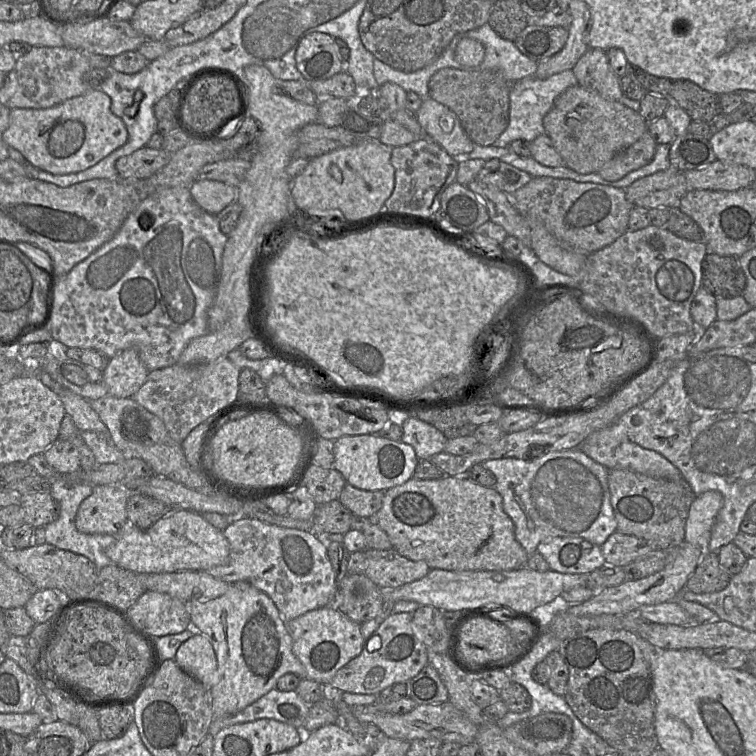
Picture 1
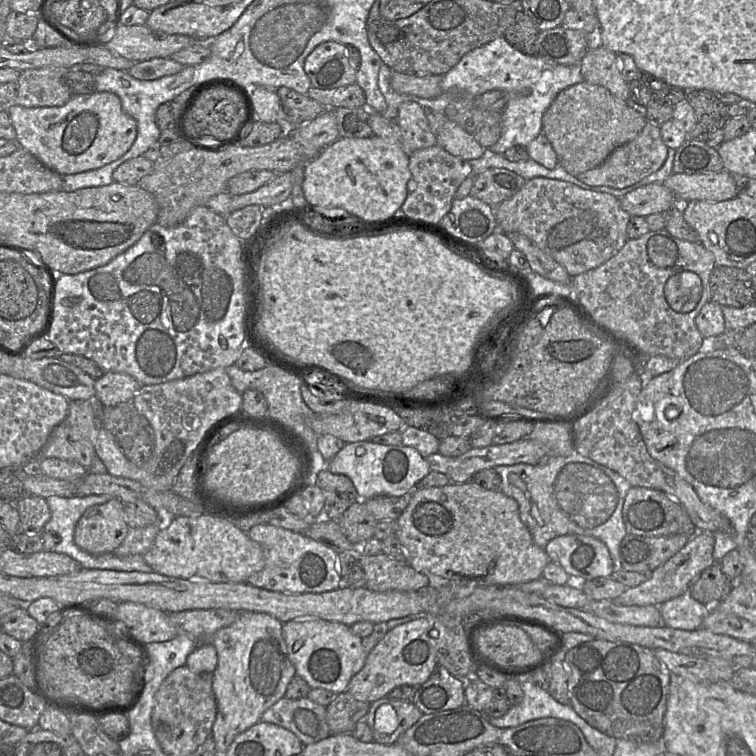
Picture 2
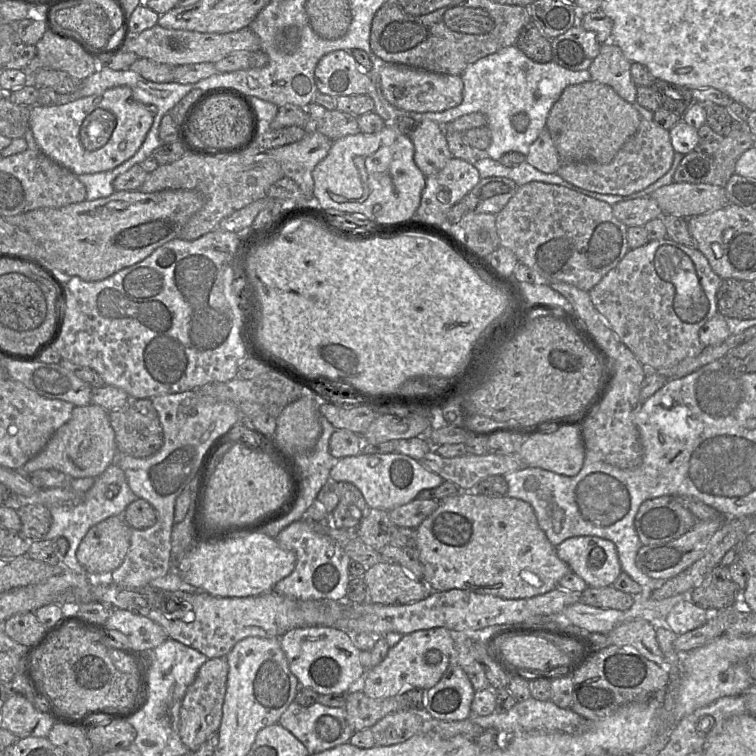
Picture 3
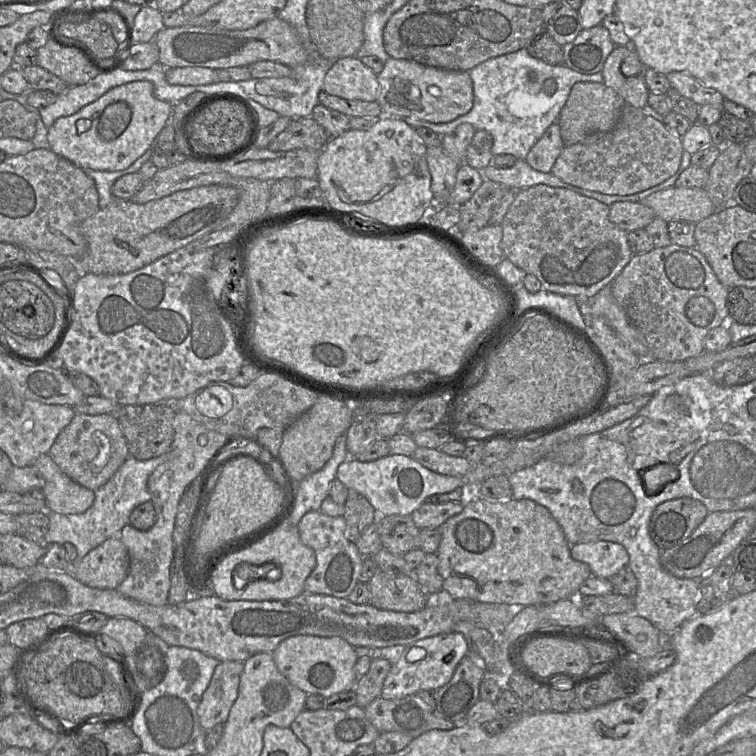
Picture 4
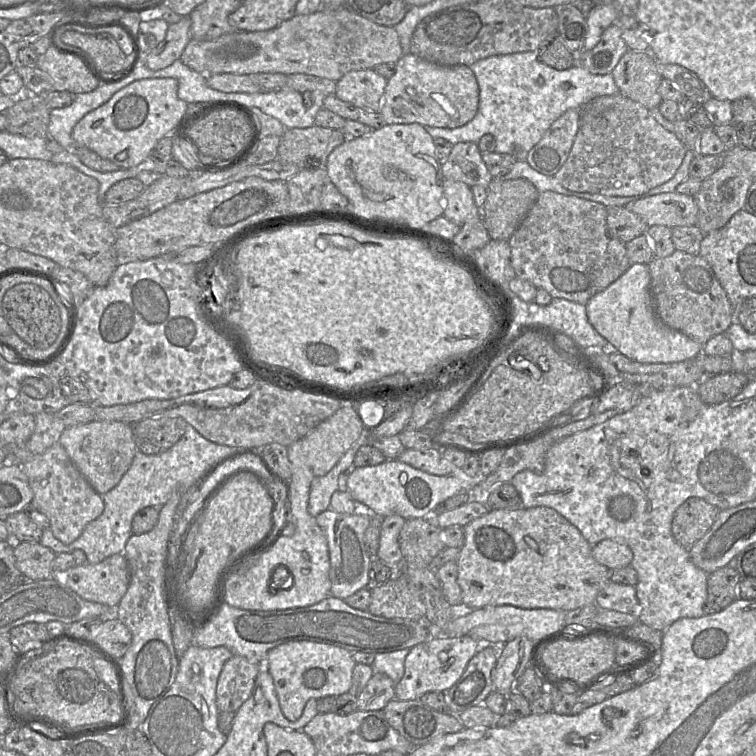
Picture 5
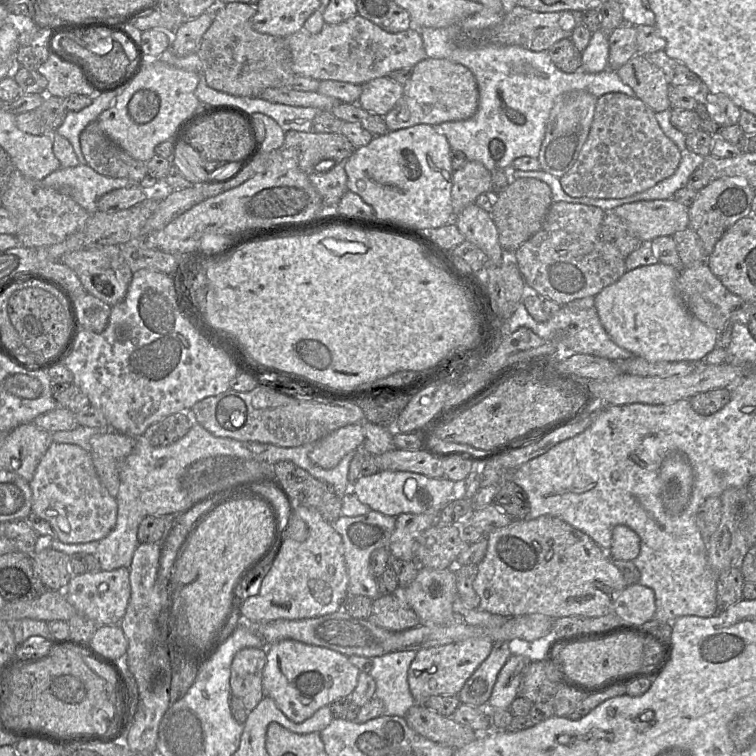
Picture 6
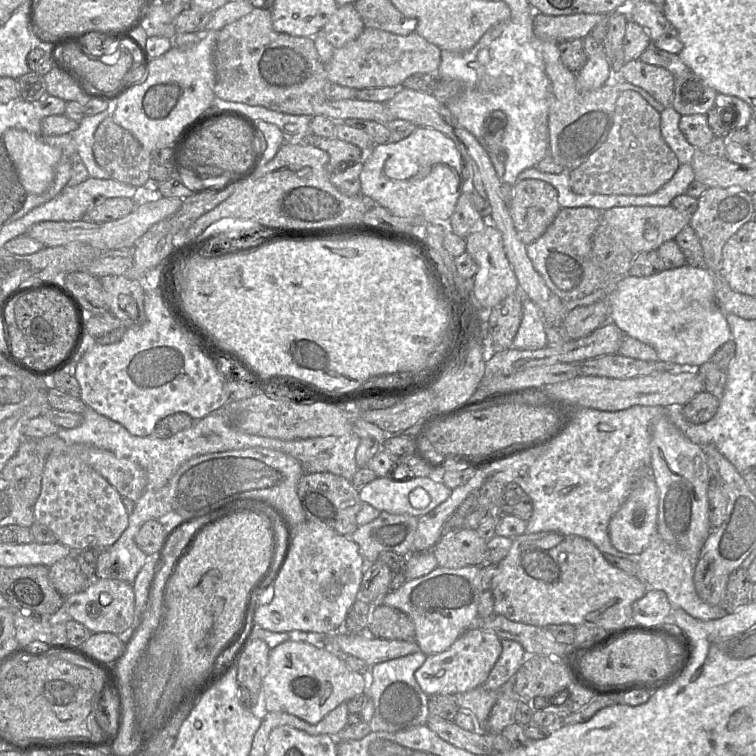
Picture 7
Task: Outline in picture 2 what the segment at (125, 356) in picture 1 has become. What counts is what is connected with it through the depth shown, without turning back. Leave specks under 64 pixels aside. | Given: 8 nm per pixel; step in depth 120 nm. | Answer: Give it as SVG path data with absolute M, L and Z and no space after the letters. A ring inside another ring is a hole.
M106 372L95 382L95 399L104 407L131 402L142 385L125 373Z

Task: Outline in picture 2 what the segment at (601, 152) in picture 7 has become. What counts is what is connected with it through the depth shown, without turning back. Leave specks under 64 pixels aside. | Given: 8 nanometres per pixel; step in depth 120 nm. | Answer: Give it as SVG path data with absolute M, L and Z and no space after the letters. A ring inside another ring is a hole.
M647 121L642 131L633 140L615 148L601 165L578 174L576 178L591 186L626 188L659 170L664 164L667 154L668 147L662 140L660 127Z

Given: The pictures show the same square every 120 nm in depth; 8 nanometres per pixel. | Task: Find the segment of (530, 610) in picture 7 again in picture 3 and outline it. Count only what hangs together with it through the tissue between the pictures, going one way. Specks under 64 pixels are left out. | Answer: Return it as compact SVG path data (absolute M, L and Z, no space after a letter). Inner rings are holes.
M477 486L475 487L474 490L459 490L459 493L441 500L439 507L416 528L416 532L417 532L417 541L416 541L415 548L419 552L419 559L420 559L420 562L421 562L421 564L423 566L423 570L424 570L422 580L428 585L429 589L432 591L448 591L451 589L462 589L462 590L468 590L471 592L476 592L479 594L489 594L489 595L497 596L497 597L504 598L504 599L529 599L529 598L536 597L538 595L542 595L542 594L545 594L547 592L554 590L555 588L557 588L559 586L560 580L567 573L572 572L571 569L569 568L569 566L557 556L556 547L551 544L551 542L547 538L544 531L540 528L540 526L537 522L537 518L536 518L535 512L534 512L534 509L529 503L527 503L523 500L520 500L520 499L509 497L507 495L502 496L502 497L489 497L486 495L478 494Z

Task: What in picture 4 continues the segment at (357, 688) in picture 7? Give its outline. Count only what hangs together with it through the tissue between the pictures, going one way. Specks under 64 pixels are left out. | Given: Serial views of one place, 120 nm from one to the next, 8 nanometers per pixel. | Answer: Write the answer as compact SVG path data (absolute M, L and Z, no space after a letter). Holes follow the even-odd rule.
M292 636L276 647L272 657L280 673L307 694L321 694L328 698L343 690L354 690L358 680L355 672L358 656L354 647L341 637Z

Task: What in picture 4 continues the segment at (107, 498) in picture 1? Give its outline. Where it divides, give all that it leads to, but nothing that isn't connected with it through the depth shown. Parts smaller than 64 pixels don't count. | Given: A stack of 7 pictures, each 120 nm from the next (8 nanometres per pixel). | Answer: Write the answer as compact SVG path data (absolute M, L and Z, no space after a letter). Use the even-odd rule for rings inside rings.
M109 538L91 550L70 573L81 583L98 589L117 589L129 571L129 555L120 538Z

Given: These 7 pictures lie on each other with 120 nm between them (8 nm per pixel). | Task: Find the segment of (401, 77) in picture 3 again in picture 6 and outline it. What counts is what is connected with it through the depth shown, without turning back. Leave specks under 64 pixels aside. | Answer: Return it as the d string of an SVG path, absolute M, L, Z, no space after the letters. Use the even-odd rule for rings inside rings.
M426 57L412 68L412 76L403 85L403 95L384 116L388 131L417 124L438 125L444 122L470 118L477 111L479 91L473 73L464 65Z

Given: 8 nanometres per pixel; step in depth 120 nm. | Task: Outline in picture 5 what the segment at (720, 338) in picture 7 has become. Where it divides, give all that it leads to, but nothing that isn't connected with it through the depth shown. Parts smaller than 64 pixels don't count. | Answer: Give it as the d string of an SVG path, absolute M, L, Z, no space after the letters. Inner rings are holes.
M631 264L630 267L607 288L595 294L586 303L590 324L622 355L641 363L674 363L696 358L703 345L680 331L665 325L656 315L650 291L651 275L647 264Z

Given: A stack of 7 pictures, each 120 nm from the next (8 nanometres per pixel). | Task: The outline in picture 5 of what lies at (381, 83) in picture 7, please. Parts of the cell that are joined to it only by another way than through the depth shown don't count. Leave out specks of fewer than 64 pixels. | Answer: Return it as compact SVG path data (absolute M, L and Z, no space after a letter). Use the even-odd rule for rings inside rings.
M345 6L309 15L296 14L266 31L234 31L209 41L191 39L180 61L204 76L221 73L307 74L337 82L350 71L397 63L403 55L394 27L378 25Z

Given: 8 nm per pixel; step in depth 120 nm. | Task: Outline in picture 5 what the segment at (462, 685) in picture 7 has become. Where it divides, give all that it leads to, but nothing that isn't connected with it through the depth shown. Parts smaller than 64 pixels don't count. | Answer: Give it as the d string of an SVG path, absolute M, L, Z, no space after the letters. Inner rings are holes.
M470 636L455 638L429 638L412 647L405 658L405 672L395 684L395 698L398 700L416 700L429 692L443 692L451 688L462 676L469 661L483 644Z

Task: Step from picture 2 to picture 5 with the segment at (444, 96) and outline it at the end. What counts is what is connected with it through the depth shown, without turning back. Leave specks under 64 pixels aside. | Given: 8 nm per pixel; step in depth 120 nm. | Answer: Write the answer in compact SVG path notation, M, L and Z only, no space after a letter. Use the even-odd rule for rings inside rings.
M538 50L490 56L478 60L470 68L476 76L480 90L479 107L474 118L454 129L424 126L425 130L434 139L443 138L453 145L461 142L477 144L485 134L491 134L494 139L494 152L511 155L517 161L526 161L528 152L563 113L571 109L582 109L598 96L619 92L612 73L592 74L580 64L567 70L556 70L540 60Z

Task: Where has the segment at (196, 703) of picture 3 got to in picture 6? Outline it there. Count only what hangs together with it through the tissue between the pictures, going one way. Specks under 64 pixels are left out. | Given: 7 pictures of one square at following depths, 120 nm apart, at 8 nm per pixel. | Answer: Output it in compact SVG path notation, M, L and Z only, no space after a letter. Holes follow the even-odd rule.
M261 648L239 651L231 663L230 689L234 697L241 699L248 711L263 699L263 670L267 653Z

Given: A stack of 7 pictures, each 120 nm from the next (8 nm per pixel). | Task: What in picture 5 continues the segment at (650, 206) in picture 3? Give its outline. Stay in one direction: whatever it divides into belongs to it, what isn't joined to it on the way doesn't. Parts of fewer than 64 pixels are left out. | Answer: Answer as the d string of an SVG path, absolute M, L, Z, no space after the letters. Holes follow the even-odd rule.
M614 206L607 208L606 223L611 236L627 243L632 239L646 234L649 227L643 218L625 206Z

